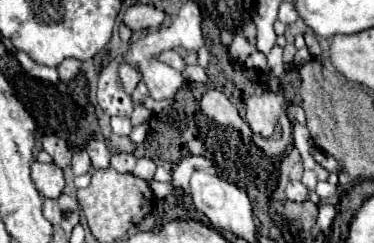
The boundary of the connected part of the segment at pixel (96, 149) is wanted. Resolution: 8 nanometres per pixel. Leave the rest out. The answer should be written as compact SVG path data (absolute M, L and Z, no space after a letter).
M94 139L94 141L88 143L86 151L88 151L88 155L90 155L90 159L92 159L92 165L94 165L96 169L108 167L108 163L110 163L110 149L108 149L106 141Z

